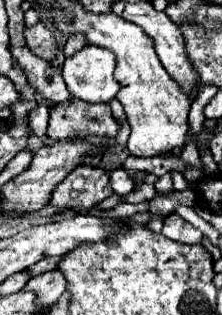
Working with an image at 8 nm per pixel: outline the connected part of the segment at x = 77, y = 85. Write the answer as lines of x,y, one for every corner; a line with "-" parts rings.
85,45
63,63
63,79
69,93
87,103
109,103
119,83
113,77
115,55
101,47

